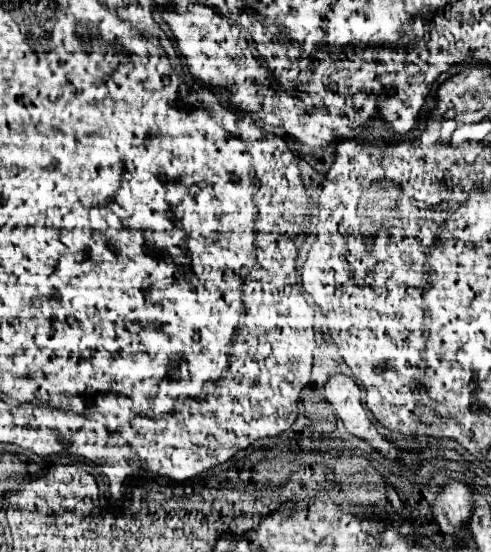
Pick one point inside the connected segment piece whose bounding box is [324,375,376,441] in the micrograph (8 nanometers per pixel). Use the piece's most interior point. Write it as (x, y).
(343, 393)

